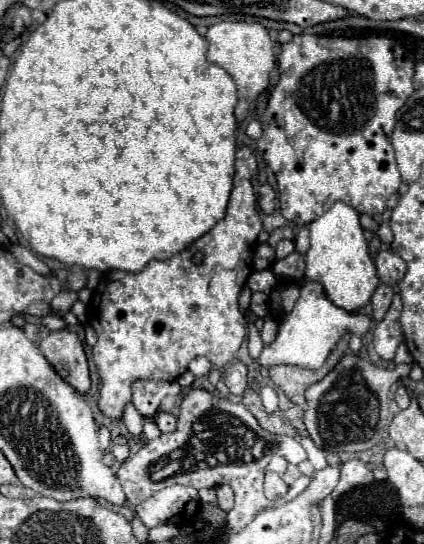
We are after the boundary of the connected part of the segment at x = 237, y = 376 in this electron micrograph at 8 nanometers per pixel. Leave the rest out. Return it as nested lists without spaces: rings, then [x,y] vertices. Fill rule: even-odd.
[[[242,363],[230,365],[230,369],[224,373],[224,383],[234,395],[242,395],[246,389],[246,367]]]

